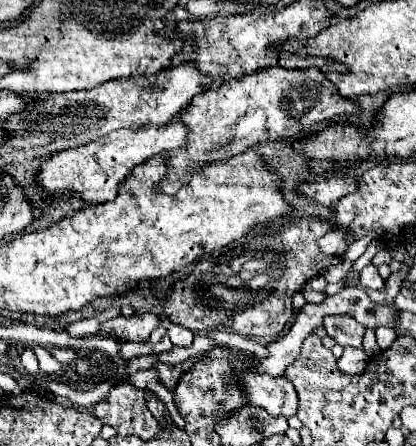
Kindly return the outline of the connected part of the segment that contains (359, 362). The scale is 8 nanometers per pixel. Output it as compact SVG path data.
M345 348L343 356L337 360L339 368L347 374L359 374L367 366L367 356L363 350L357 348Z

